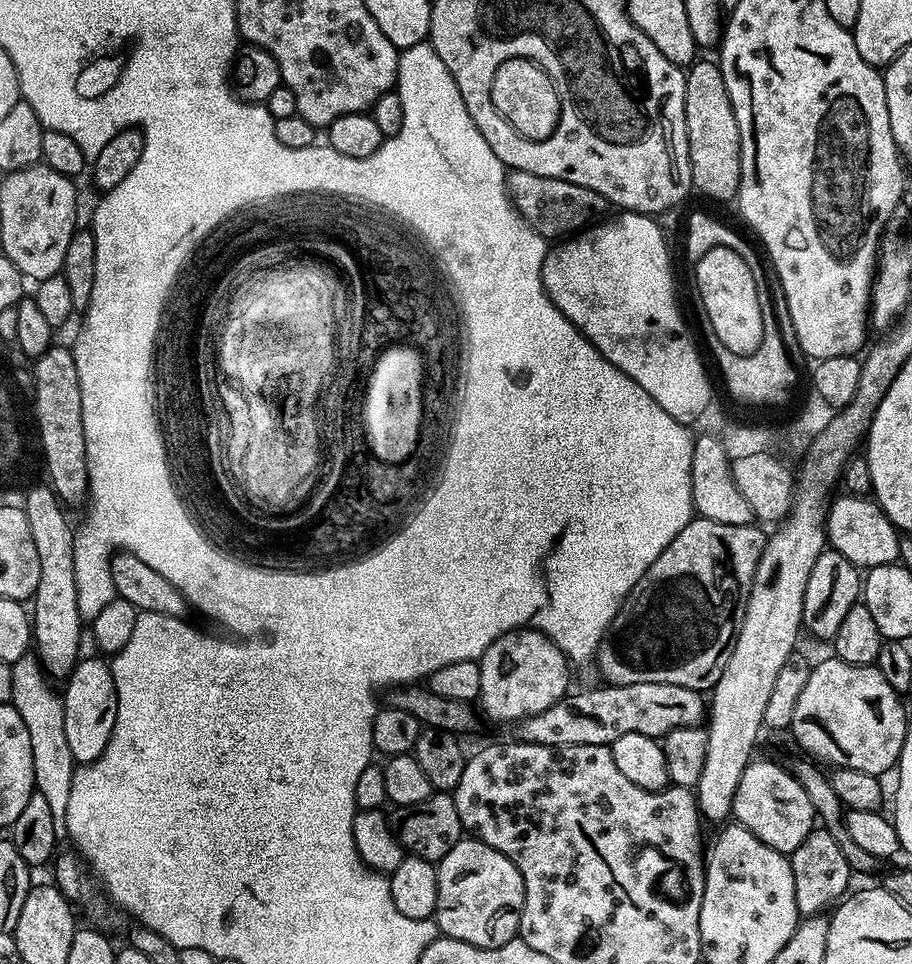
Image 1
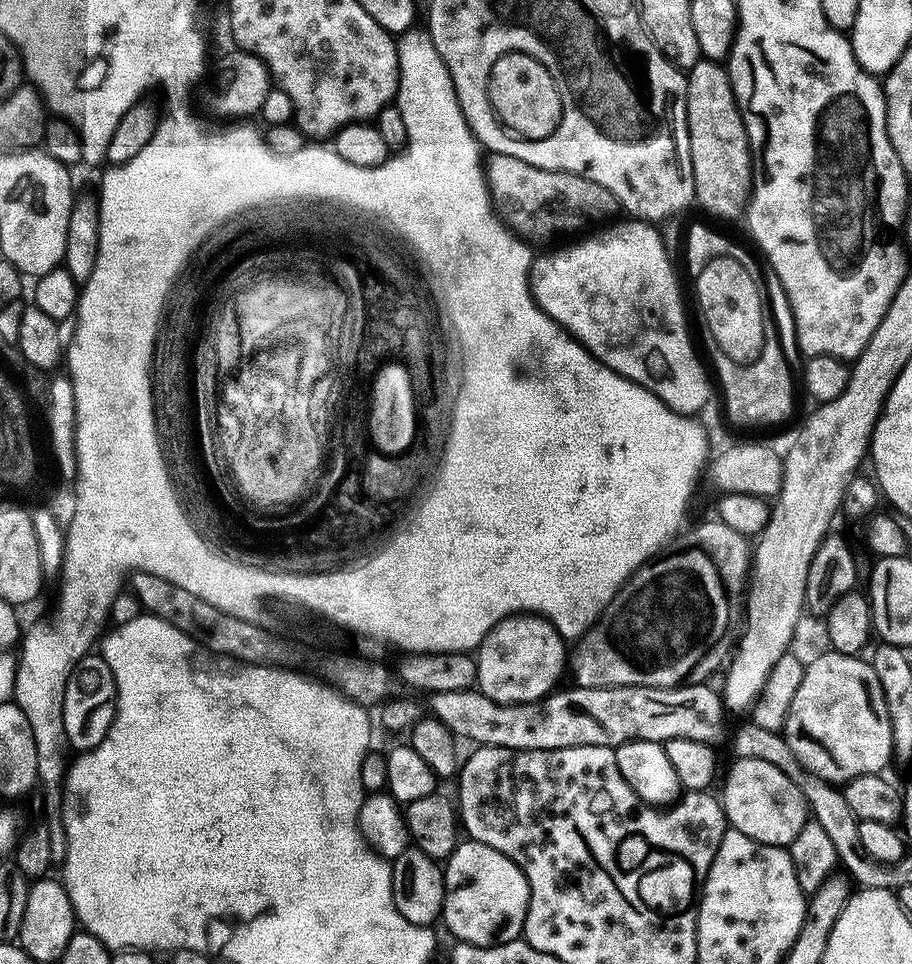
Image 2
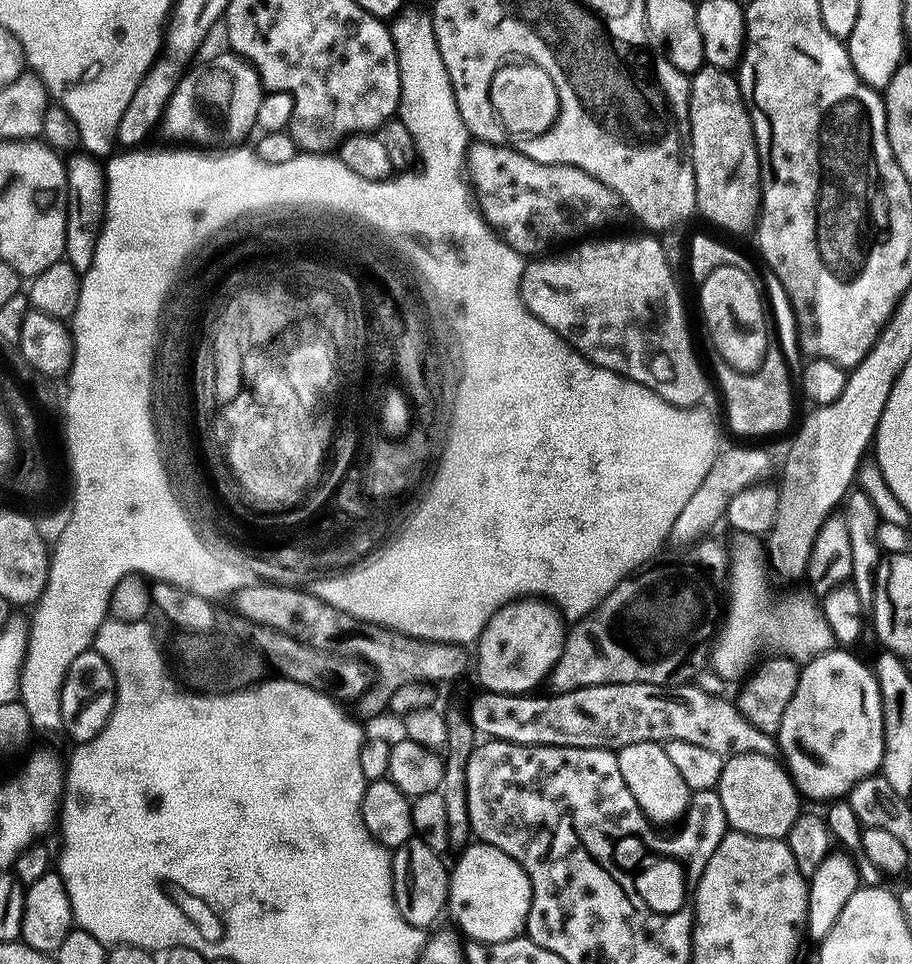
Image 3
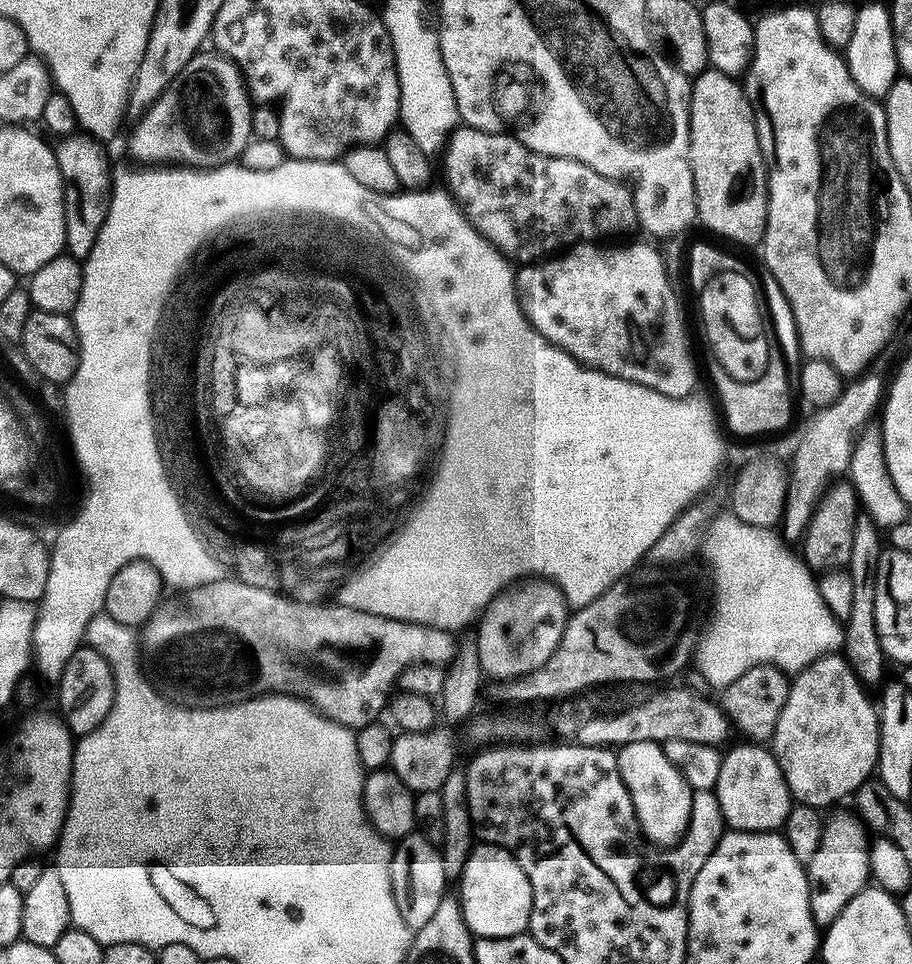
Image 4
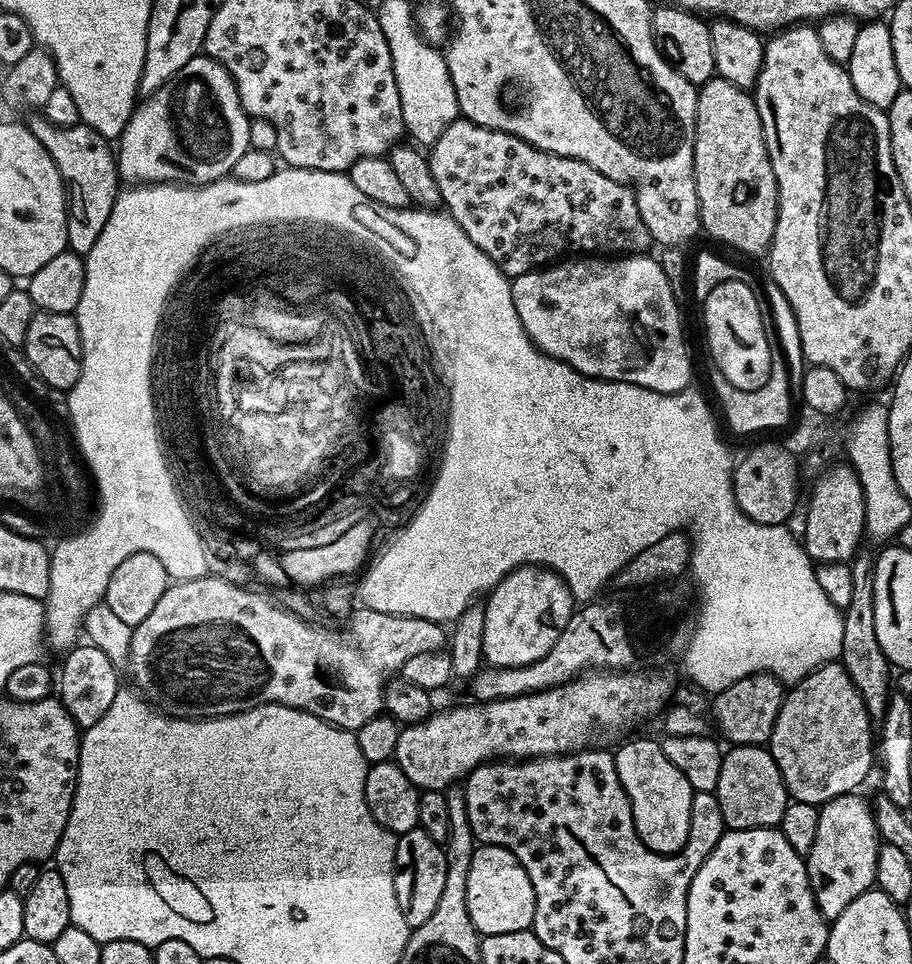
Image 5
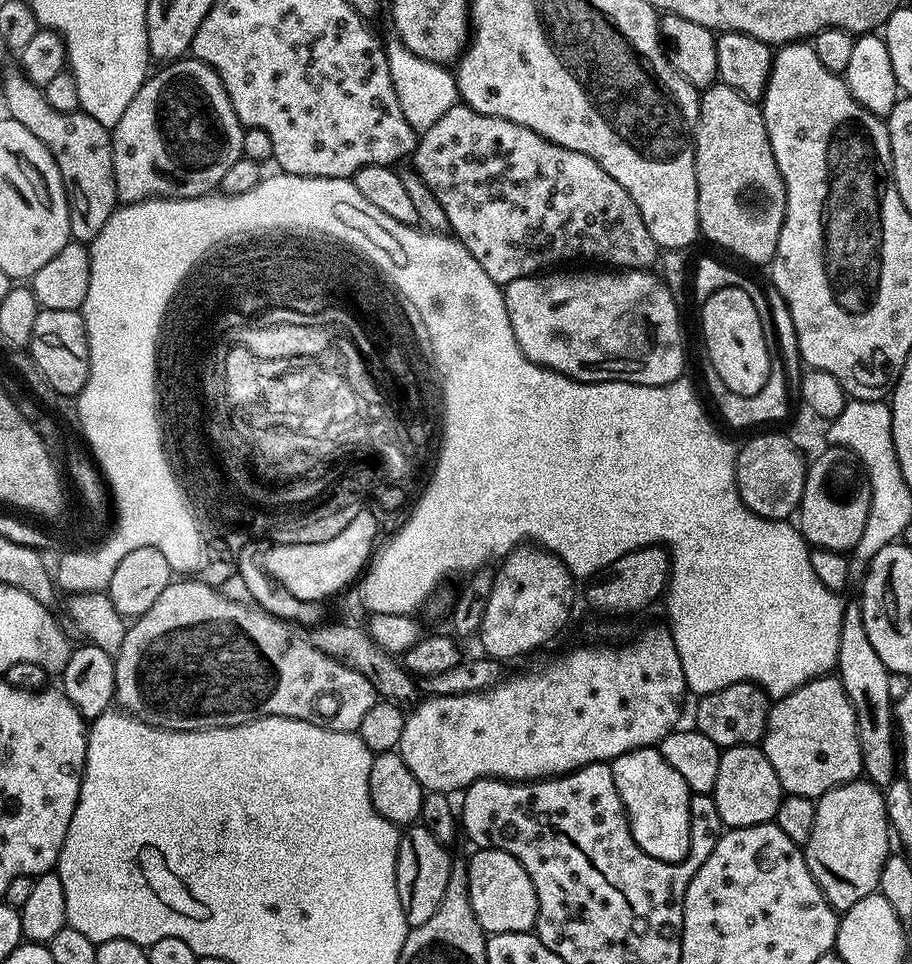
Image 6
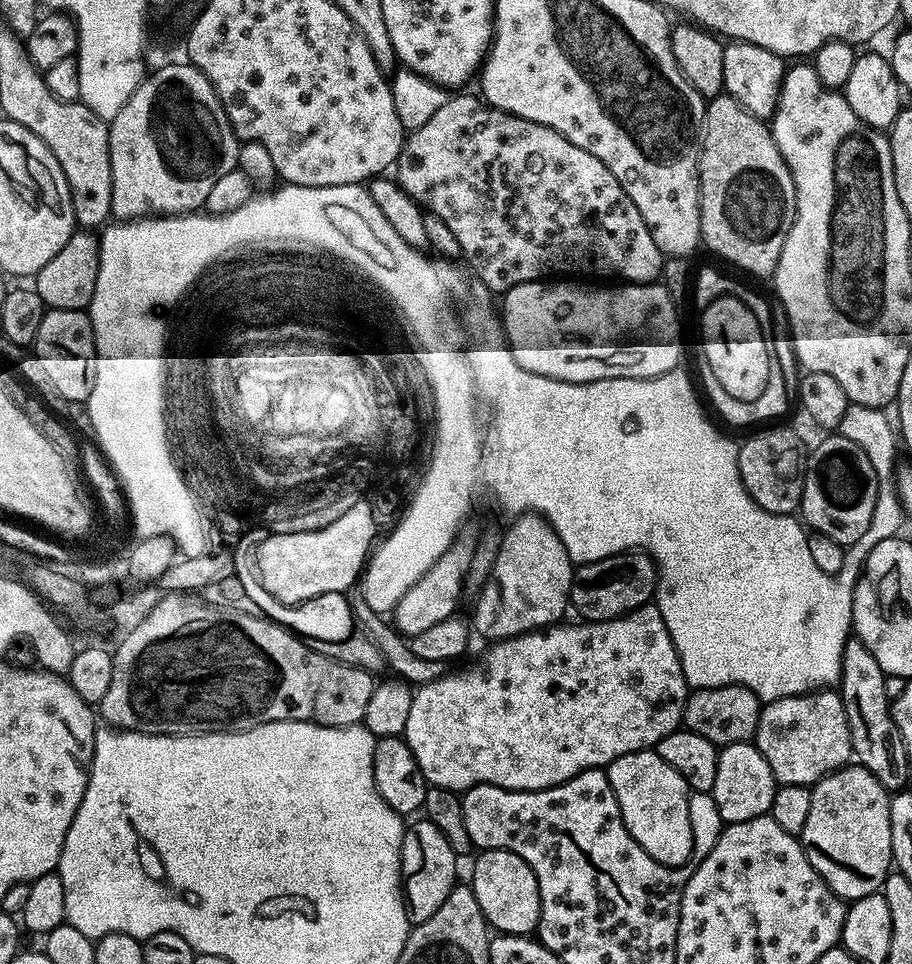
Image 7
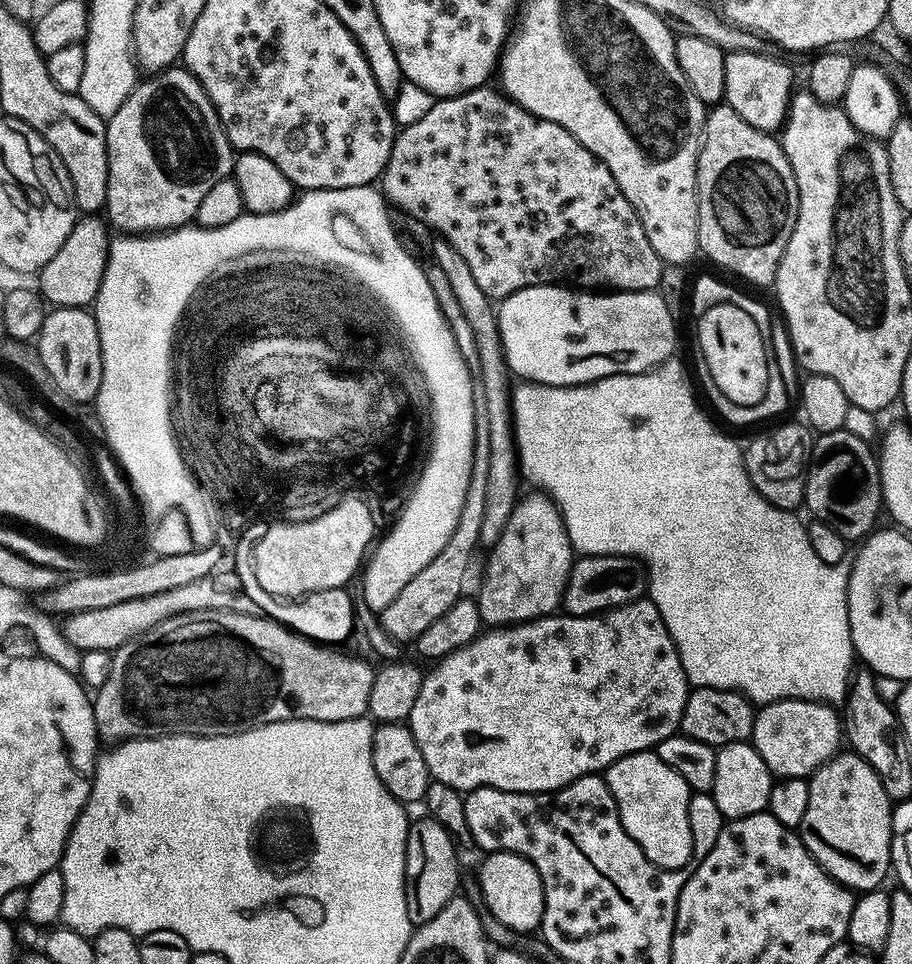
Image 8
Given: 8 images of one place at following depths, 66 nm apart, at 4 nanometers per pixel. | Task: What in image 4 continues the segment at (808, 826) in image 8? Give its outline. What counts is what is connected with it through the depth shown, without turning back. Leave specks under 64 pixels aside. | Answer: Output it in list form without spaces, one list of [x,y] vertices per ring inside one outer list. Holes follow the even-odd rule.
[[[851,811],[828,816],[824,821],[824,834],[818,854],[806,866],[810,910],[817,925],[827,926],[836,921],[844,907],[863,892],[870,880],[868,870],[869,833],[859,816]]]

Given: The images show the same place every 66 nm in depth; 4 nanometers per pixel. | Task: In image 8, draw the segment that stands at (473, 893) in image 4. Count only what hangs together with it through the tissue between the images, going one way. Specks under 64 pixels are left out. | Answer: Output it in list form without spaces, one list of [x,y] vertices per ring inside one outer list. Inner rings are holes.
[[[490,852],[480,864],[480,896],[487,915],[498,918],[513,934],[539,929],[544,913],[544,887],[532,863],[513,852]]]

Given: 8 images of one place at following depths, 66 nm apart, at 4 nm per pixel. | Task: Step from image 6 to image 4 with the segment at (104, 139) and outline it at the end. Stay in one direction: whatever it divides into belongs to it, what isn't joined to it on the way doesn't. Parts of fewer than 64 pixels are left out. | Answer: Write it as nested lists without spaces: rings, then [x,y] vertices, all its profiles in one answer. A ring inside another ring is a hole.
[[[76,134],[64,138],[55,145],[56,161],[65,181],[76,191],[76,212],[66,211],[66,238],[64,246],[67,255],[81,262],[87,260],[90,250],[94,250],[94,242],[106,222],[108,203],[112,200],[113,173],[108,172],[108,160],[104,152],[94,140],[87,135]]]

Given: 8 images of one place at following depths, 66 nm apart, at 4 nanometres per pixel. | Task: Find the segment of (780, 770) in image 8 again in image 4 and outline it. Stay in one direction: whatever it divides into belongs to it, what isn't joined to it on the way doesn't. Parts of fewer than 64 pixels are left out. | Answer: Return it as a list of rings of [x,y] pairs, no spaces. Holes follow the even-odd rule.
[[[833,654],[815,660],[790,680],[790,694],[782,714],[778,714],[776,733],[770,741],[780,769],[792,791],[793,801],[808,804],[811,808],[827,809],[827,804],[844,800],[856,793],[876,772],[876,759],[880,749],[880,717],[877,705],[868,697],[869,689],[857,676],[855,669],[843,655]]]

